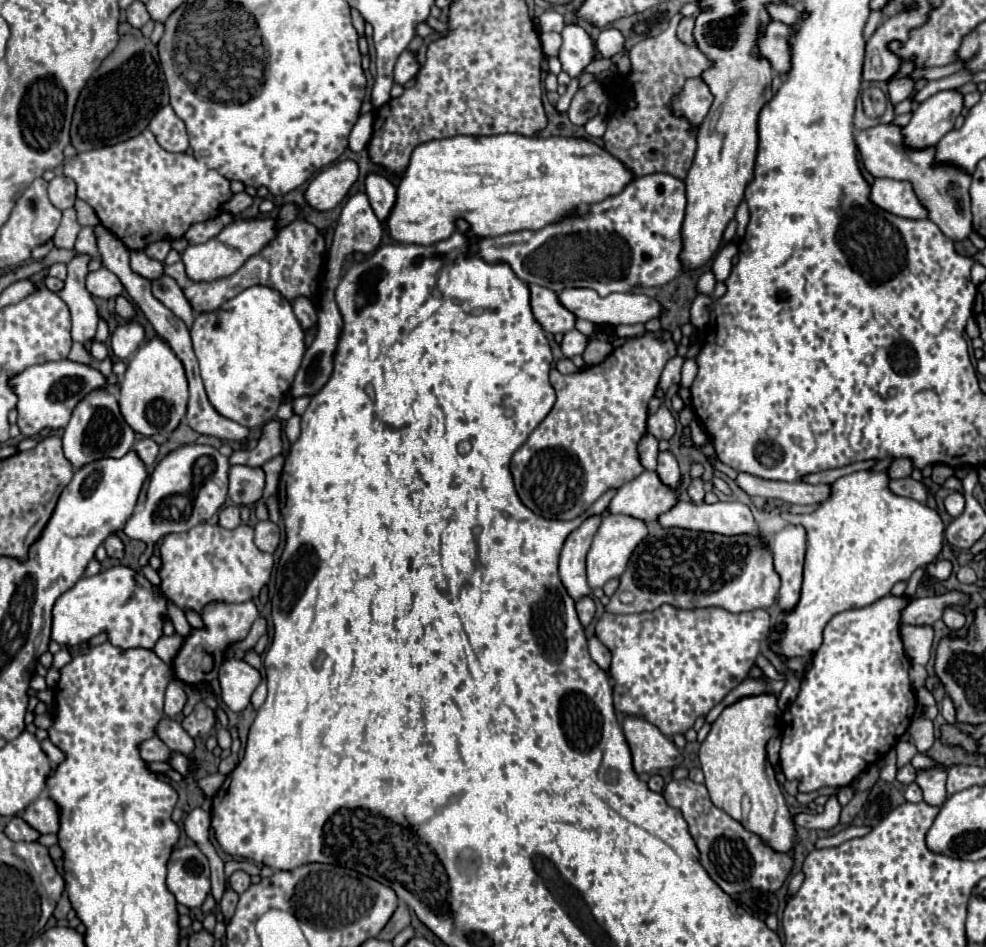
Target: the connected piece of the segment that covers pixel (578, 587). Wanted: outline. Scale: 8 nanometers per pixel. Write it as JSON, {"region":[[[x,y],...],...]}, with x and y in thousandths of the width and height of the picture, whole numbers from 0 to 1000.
{"region":[[[597,545],[591,549],[591,553],[581,560],[569,581],[567,589],[567,608],[569,615],[573,617],[577,629],[581,634],[587,634],[589,629],[597,629],[599,621],[595,619],[595,608],[593,608],[593,587],[599,579],[601,566],[610,553],[610,545]]]}

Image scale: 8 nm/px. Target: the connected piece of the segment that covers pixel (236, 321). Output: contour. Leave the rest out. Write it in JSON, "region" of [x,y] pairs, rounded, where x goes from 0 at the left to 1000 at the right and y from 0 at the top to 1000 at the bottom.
{"region":[[[255,302],[238,315],[226,319],[220,327],[202,332],[194,346],[194,359],[204,386],[204,399],[212,424],[224,439],[238,444],[251,452],[267,450],[271,444],[279,441],[279,435],[287,418],[293,414],[309,374],[309,351],[297,332],[295,319],[271,302]]]}

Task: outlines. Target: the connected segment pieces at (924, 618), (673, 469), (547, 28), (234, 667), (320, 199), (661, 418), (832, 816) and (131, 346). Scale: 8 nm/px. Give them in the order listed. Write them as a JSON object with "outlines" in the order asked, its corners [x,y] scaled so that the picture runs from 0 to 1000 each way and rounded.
{"outlines":[[[[962,625],[958,629],[946,629],[946,631],[927,631],[924,638],[914,646],[914,657],[918,659],[946,659],[954,653],[956,644],[962,638],[979,638],[983,629],[975,625]]],[[[668,477],[666,484],[666,501],[676,513],[687,513],[687,507],[691,503],[689,490],[681,477]]],[[[555,11],[547,19],[543,19],[543,27],[547,34],[569,34],[573,30],[573,23],[567,13]]],[[[240,695],[228,697],[222,705],[224,741],[236,752],[244,752],[253,746],[253,737],[257,729],[263,724],[263,720],[265,712],[251,699]]],[[[358,169],[342,171],[324,182],[315,190],[309,209],[322,222],[336,222],[344,218],[346,211],[354,205],[356,196],[362,192],[362,186],[364,186],[362,171]]],[[[670,429],[662,439],[658,439],[656,456],[662,458],[666,465],[678,465],[685,458],[685,441],[683,441],[683,437],[674,429]]],[[[843,841],[841,847],[837,849],[837,857],[835,860],[810,857],[810,860],[804,862],[804,870],[806,872],[814,872],[814,874],[825,874],[825,876],[841,876],[841,874],[849,872],[851,857],[853,857],[853,851],[849,847],[849,841]]],[[[137,338],[127,340],[127,342],[123,342],[115,351],[115,355],[113,355],[113,370],[115,370],[115,374],[119,378],[129,380],[145,363],[145,357],[147,357],[147,348],[145,348],[145,344],[141,340],[137,340]]]]}

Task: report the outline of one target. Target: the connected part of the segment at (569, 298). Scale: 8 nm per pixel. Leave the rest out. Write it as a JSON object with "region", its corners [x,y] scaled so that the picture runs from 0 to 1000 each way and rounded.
{"region":[[[573,304],[573,308],[565,310],[569,321],[573,325],[577,325],[577,329],[581,329],[585,336],[593,336],[601,342],[618,342],[618,344],[626,344],[626,342],[654,342],[660,336],[670,334],[670,323],[666,317],[654,313],[654,310],[642,310],[642,308],[634,308],[634,310],[618,310],[614,315],[605,313],[605,308],[597,308],[597,304]]]}

